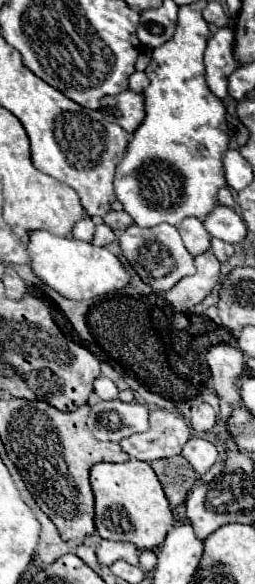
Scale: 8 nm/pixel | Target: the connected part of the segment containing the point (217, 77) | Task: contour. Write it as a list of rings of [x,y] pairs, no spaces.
[[[227,27],[217,29],[215,35],[209,37],[203,55],[205,79],[209,91],[219,99],[227,97],[227,79],[239,67],[233,59],[233,43],[235,43],[235,35],[231,29]]]

